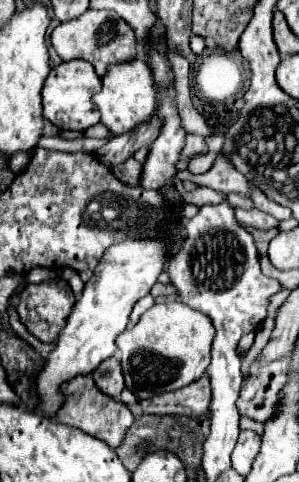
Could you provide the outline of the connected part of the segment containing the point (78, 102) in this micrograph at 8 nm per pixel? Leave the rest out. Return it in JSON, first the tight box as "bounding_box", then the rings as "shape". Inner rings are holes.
{"bounding_box":[43,60,101,132],"shape":[[[71,60],[55,66],[43,86],[43,116],[61,130],[81,132],[99,122],[99,110],[91,102],[91,96],[99,92],[101,78],[87,60]]]}

